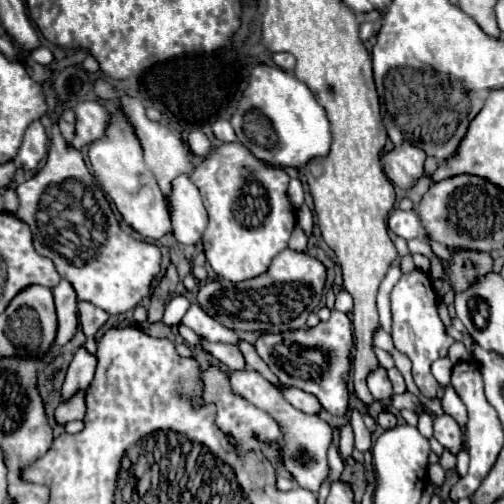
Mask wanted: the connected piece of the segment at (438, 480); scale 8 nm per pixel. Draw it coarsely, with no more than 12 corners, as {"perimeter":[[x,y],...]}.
{"perimeter":[[429,464],[427,478],[431,484],[441,486],[445,472],[439,464]]}

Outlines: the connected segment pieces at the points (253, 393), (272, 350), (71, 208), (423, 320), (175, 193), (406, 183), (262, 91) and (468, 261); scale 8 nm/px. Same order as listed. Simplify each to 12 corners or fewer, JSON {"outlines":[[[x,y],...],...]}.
{"outlines":[[[255,370],[233,394],[281,424],[281,466],[317,492],[329,474],[331,426],[293,408]],[[347,314],[315,328],[265,334],[257,354],[275,376],[349,408],[355,346]],[[53,124],[15,216],[77,300],[123,314],[161,250],[125,234]],[[421,270],[391,292],[393,342],[413,362],[425,398],[439,384],[431,364],[455,342]],[[187,174],[173,178],[167,196],[175,238],[197,244],[207,210]],[[411,144],[381,152],[387,178],[409,190],[423,174],[425,152]],[[251,66],[231,126],[257,158],[303,168],[331,130],[313,92]],[[451,250],[449,286],[465,290],[491,270],[483,252]]]}

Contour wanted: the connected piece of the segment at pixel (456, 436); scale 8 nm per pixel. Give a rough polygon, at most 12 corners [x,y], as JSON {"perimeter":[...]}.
{"perimeter":[[422,403],[415,414],[433,416],[433,436],[457,456],[461,450],[459,424],[447,414],[434,416]]}

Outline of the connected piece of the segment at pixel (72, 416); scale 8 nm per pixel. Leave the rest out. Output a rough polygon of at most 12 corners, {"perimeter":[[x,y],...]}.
{"perimeter":[[85,392],[55,410],[57,424],[85,418]]}

